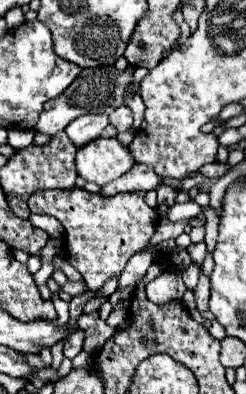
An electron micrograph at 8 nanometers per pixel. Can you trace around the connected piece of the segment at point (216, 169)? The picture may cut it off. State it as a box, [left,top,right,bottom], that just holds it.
[197,162,229,178]

